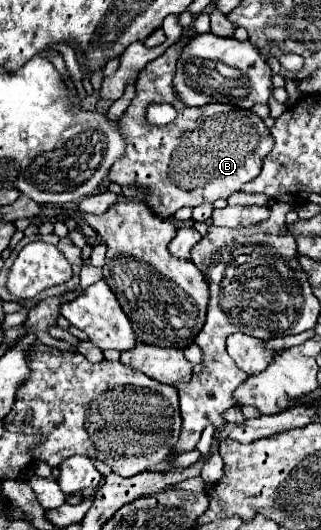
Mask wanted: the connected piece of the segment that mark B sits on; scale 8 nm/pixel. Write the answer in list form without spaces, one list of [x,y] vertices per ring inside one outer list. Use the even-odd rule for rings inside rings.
[[[184,34],[162,56],[146,64],[146,68],[138,74],[136,96],[132,98],[128,110],[122,116],[122,138],[126,138],[126,154],[118,158],[118,162],[114,162],[108,174],[110,182],[116,182],[122,188],[124,198],[146,202],[150,210],[154,210],[154,214],[166,220],[172,218],[180,208],[186,208],[186,206],[194,208],[198,204],[214,202],[218,198],[228,198],[232,192],[238,192],[246,182],[250,182],[254,176],[260,174],[262,162],[274,146],[270,130],[266,128],[262,118],[258,118],[250,110],[242,110],[230,104],[206,104],[202,108],[188,108],[180,100],[176,100],[172,90],[172,78],[174,78],[176,62],[188,40],[190,40],[190,34]],[[150,102],[170,102],[178,110],[178,118],[174,118],[170,126],[162,126],[162,130],[158,130],[158,126],[146,126],[146,122],[142,122],[142,114],[144,114],[144,108],[150,106]],[[134,184],[148,188],[148,192],[138,192]]]

